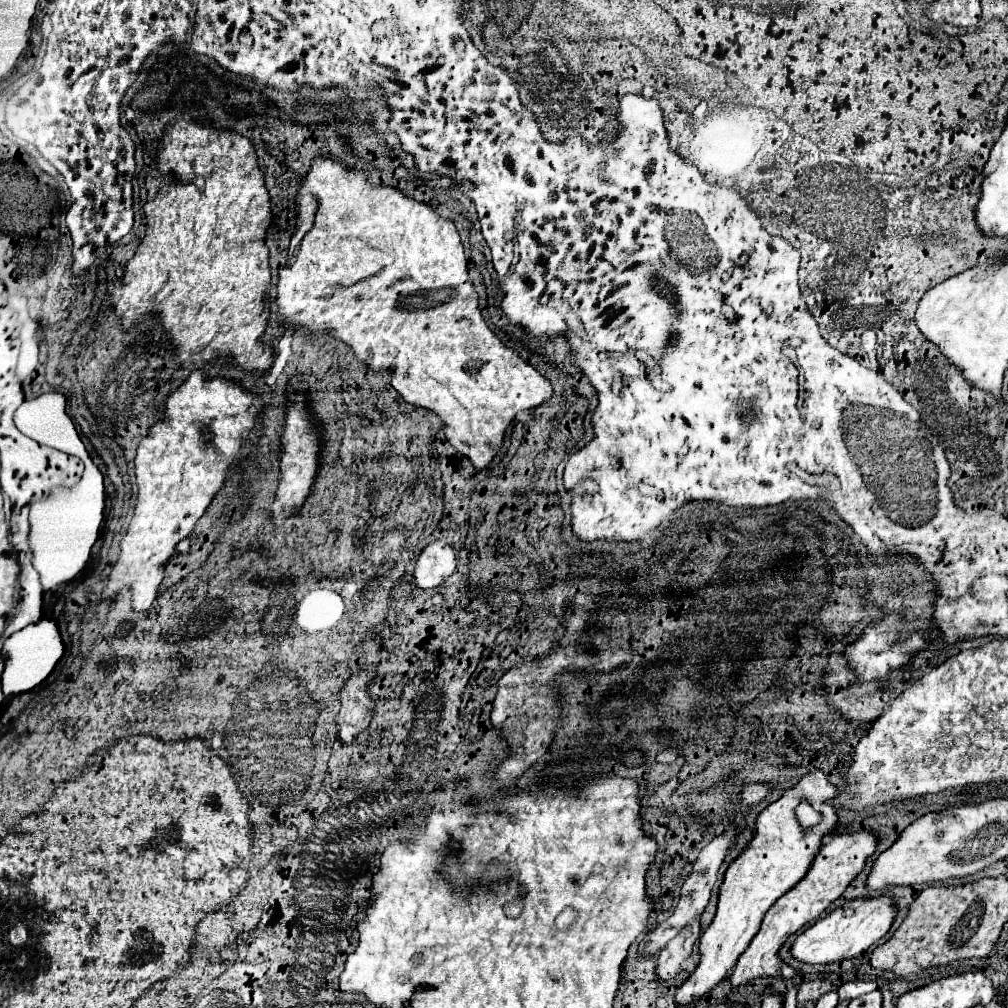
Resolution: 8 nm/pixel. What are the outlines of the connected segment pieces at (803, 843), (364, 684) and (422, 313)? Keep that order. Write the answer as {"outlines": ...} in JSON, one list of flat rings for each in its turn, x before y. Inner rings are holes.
{"outlines":[[[810,772,802,776,802,780,786,790,780,800,770,804,766,810,760,812,756,820,756,836,750,846,744,850,740,858,736,858,730,868,726,870,724,884,720,888,718,912,714,922,706,928,700,938,700,964,692,972,692,976,678,988,676,1002,690,1004,710,992,720,980,724,980,732,966,736,964,738,956,748,948,750,940,760,928,760,922,768,908,784,896,790,888,794,888,804,874,810,870,814,856,822,846,822,838,830,834,838,824,838,810,830,800,836,796,836,786,828,782,824,772],[800,802,808,802,816,812,822,814,822,820,808,830,802,830,796,820,796,806]],[[358,670,348,678,348,682,342,686,338,698,340,698,340,712,336,716,338,724,338,738,342,744,350,744,356,740,358,734,362,734,372,716,374,716,374,700,368,694,368,684,376,678,374,670]],[[320,154,314,160,314,164,310,166,308,174,300,182,300,190,296,194,296,230,290,240,288,262,280,270,276,302,280,306,278,310,280,310,284,328,292,326,296,330,308,328,310,332,330,332,334,338,346,342,354,350,356,358,366,362,372,370,378,372,378,370,392,368,394,370,392,386,398,390,398,394,414,406,422,406,426,410,436,412,446,426,446,440,462,456,466,456,474,464,476,470,484,470,492,462,492,458,500,452,506,428,510,426,510,422,514,420,514,416,520,410,538,408,552,396,550,380,546,380,532,364,528,364,512,348,508,348,484,322,484,316,478,308,478,292,474,290,472,280,468,276,468,260,464,256,460,234,458,234,454,222,438,216,432,208,428,208,422,202,416,202,412,196,402,194,394,186,370,184,366,170,352,170,352,168,344,166,342,162,338,162,336,158,332,158,330,154]]]}

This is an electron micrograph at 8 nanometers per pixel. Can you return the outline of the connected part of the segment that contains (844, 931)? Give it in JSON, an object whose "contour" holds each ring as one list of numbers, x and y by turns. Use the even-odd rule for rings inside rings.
{"contour":[[890,894,848,900,840,908,816,920,802,934,798,934,792,944,792,954,794,958,806,964,828,964,844,958,854,958,856,954,868,950,872,944,876,944,880,938,886,936,896,914,898,914,898,904,896,898]]}

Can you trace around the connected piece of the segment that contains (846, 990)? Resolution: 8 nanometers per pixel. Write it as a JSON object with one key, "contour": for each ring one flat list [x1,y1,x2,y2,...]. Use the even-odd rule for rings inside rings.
{"contour":[[852,980,852,982,846,982,838,988,838,994,840,998,858,998,866,992,872,992,876,990,878,984,874,980]]}

